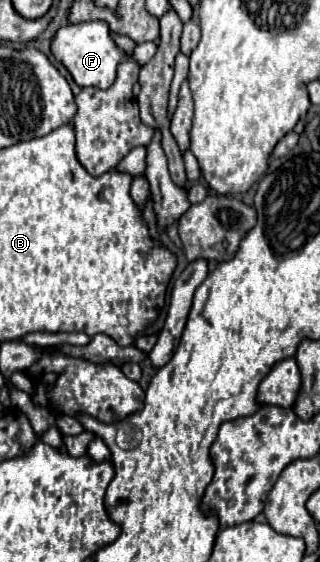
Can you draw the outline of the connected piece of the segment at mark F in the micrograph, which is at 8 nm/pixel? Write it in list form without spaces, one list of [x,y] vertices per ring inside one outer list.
[[[102,20],[94,22],[80,22],[80,24],[68,24],[60,28],[52,40],[52,52],[56,60],[60,60],[78,86],[96,86],[96,88],[108,88],[116,80],[116,68],[126,56],[122,48],[116,46],[114,38],[110,36],[110,26]]]

